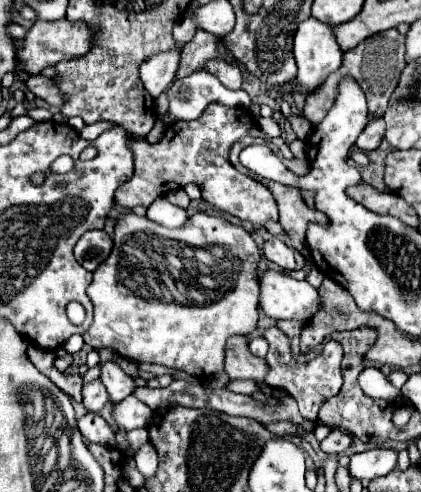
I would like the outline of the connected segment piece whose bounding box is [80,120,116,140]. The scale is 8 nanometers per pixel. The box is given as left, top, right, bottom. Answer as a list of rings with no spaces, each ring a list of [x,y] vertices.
[[[102,122],[100,124],[88,124],[80,130],[80,136],[84,136],[84,140],[96,140],[102,132],[106,132],[108,128],[116,128],[114,124],[108,124],[108,122]]]

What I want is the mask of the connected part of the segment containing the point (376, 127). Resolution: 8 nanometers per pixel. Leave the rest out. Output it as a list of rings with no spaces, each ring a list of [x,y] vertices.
[[[374,116],[370,118],[368,126],[364,128],[364,132],[358,136],[356,140],[356,146],[360,150],[374,150],[380,146],[380,140],[384,138],[384,130],[386,130],[386,124],[380,116]]]

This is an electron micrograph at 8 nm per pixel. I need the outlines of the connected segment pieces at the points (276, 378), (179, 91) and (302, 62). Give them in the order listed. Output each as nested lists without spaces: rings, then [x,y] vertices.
[[[276,326],[268,328],[264,332],[264,338],[270,344],[270,350],[266,354],[266,362],[270,364],[266,384],[270,388],[286,390],[298,402],[298,408],[300,408],[300,414],[302,414],[304,420],[316,420],[322,402],[326,398],[338,394],[338,390],[342,386],[341,361],[344,352],[340,352],[340,342],[338,340],[328,340],[322,351],[313,360],[306,362],[306,364],[298,364],[290,356],[290,340]]]
[[[192,72],[192,76],[184,76],[174,80],[168,88],[170,102],[170,118],[176,120],[196,120],[210,102],[222,102],[226,106],[250,106],[250,96],[240,88],[232,92],[224,88],[220,80],[210,72]]]
[[[310,16],[308,20],[304,20],[298,26],[296,36],[294,36],[294,58],[296,58],[296,64],[298,64],[298,76],[296,76],[296,86],[292,90],[292,100],[294,100],[294,106],[298,110],[304,108],[308,92],[318,88],[330,76],[330,72],[340,68],[342,56],[344,56],[344,52],[342,52],[340,44],[336,42],[336,36],[334,36],[334,32],[328,24],[322,24],[316,18]]]

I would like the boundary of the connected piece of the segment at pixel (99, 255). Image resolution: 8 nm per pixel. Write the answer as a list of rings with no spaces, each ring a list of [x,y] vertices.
[[[104,230],[84,232],[74,248],[76,260],[90,272],[108,258],[108,252],[112,252],[112,238]]]

